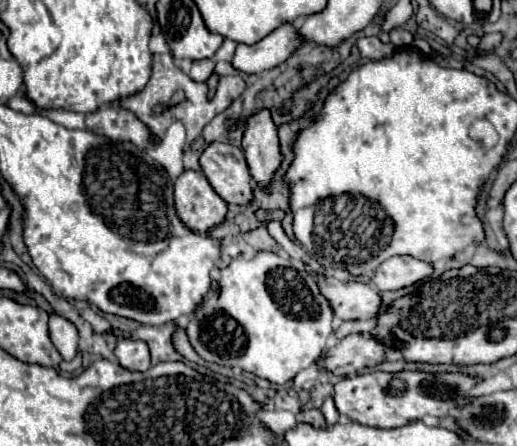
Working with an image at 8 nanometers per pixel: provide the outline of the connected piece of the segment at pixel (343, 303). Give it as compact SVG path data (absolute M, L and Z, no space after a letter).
M325 277L319 283L321 293L329 299L335 317L339 319L371 319L379 315L381 309L381 291L373 283L361 281L337 281Z

